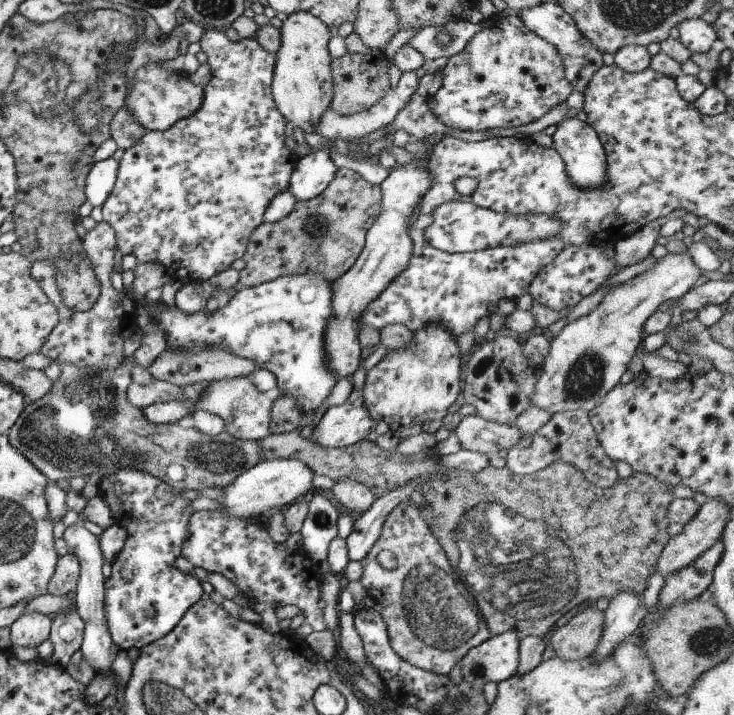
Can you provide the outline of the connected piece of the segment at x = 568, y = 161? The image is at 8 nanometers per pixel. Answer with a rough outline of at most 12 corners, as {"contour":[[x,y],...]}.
{"contour":[[561,119],[550,137],[568,181],[594,189],[606,179],[595,130]]}

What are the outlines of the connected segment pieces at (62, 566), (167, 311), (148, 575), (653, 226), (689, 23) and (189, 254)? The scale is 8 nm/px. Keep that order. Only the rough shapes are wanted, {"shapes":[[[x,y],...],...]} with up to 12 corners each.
{"shapes":[[[71,552],[58,557],[46,590],[72,593],[79,563]],[[289,275],[191,314],[154,306],[171,351],[269,370],[312,421],[339,379],[331,283]],[[137,469],[97,488],[126,532],[103,583],[119,649],[165,636],[204,596],[173,565],[190,500]],[[663,219],[612,241],[616,265],[649,255]],[[700,18],[681,21],[678,41],[691,54],[706,53],[716,39]],[[205,29],[201,106],[118,161],[102,220],[201,283],[295,158],[275,55]]]}

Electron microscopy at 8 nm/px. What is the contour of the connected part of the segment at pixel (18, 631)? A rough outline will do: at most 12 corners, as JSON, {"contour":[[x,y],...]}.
{"contour":[[25,611],[10,625],[12,648],[35,648],[50,633],[47,615]]}

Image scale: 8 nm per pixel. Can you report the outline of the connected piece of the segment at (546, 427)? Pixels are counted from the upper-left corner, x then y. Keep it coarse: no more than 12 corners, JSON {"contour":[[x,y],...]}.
{"contour":[[552,413],[506,468],[533,474],[561,461],[596,487],[617,479],[588,413]]}

